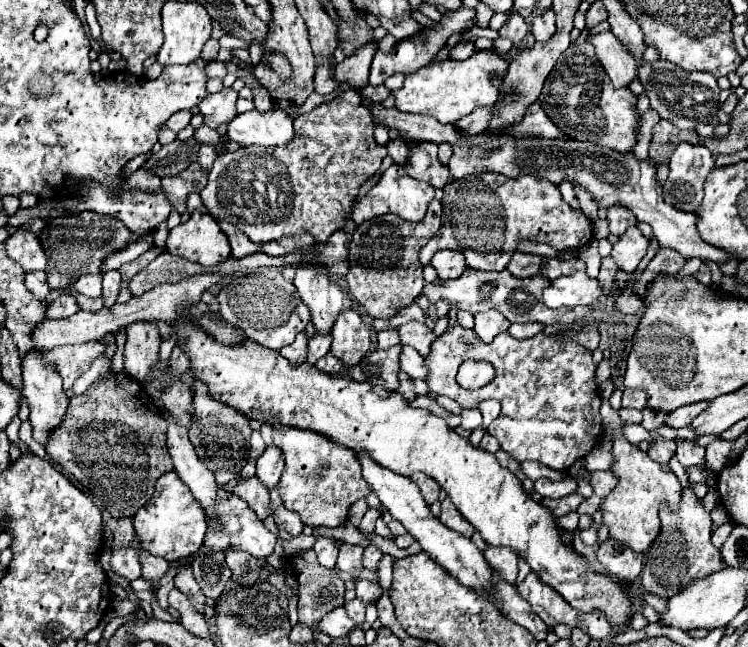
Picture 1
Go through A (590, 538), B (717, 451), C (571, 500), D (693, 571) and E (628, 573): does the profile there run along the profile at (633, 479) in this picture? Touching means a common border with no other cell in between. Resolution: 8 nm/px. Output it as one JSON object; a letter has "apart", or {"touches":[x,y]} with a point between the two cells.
{"A":{"touches":[602,515]},"B":"apart","C":"apart","D":{"touches":[659,521]},"E":{"touches":[625,544]}}

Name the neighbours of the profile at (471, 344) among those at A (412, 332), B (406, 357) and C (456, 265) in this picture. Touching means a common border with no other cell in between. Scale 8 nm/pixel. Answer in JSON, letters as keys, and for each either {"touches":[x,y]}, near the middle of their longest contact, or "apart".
{"A":{"touches":[430,347]},"B":{"touches":[425,367]},"C":"apart"}

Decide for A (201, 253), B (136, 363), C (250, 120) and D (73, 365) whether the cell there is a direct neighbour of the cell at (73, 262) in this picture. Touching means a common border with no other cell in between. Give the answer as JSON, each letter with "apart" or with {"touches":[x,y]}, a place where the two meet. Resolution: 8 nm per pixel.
{"A":"apart","B":"apart","C":"apart","D":"apart"}

